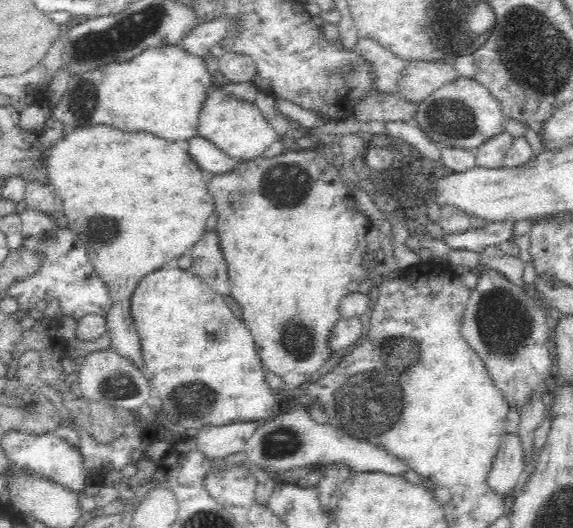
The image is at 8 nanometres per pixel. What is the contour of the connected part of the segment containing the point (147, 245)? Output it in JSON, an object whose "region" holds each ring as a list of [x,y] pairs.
{"region":[[[91,126],[91,127],[71,127],[61,138],[59,142],[53,145],[50,150],[48,158],[48,175],[50,176],[51,183],[55,186],[56,196],[60,198],[62,210],[64,210],[65,221],[67,225],[72,228],[72,231],[77,234],[77,238],[85,245],[86,253],[89,262],[94,266],[97,276],[107,289],[107,294],[112,302],[109,310],[105,312],[106,332],[105,334],[111,337],[112,347],[119,354],[126,354],[130,356],[139,368],[144,368],[142,361],[142,354],[140,351],[140,339],[137,332],[133,313],[132,313],[132,296],[137,286],[140,285],[141,280],[147,277],[148,274],[154,273],[163,266],[172,265],[183,256],[189,254],[192,248],[197,244],[203,234],[205,234],[205,224],[209,214],[216,208],[215,199],[209,193],[208,175],[205,171],[195,162],[195,159],[188,153],[190,143],[188,140],[179,140],[179,142],[169,142],[162,138],[157,138],[153,134],[145,132],[121,134],[117,130],[109,130],[107,126]]]}

